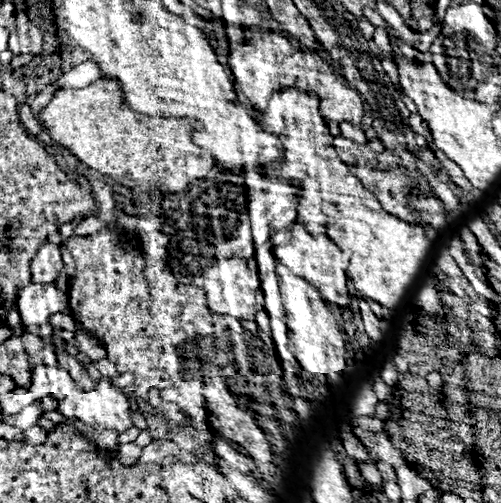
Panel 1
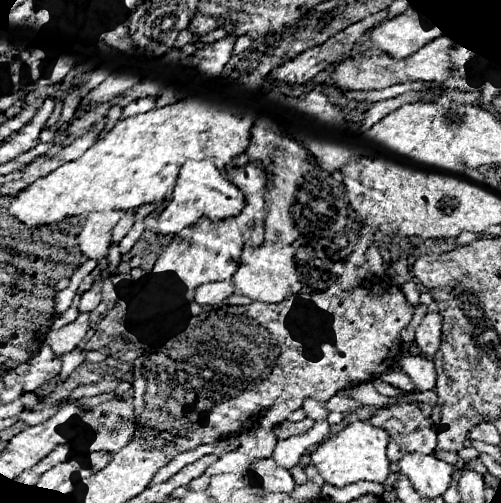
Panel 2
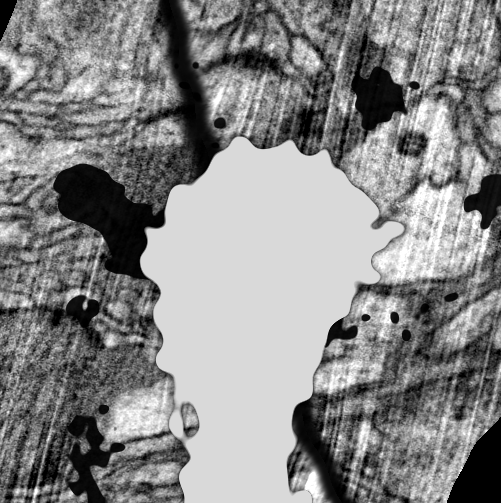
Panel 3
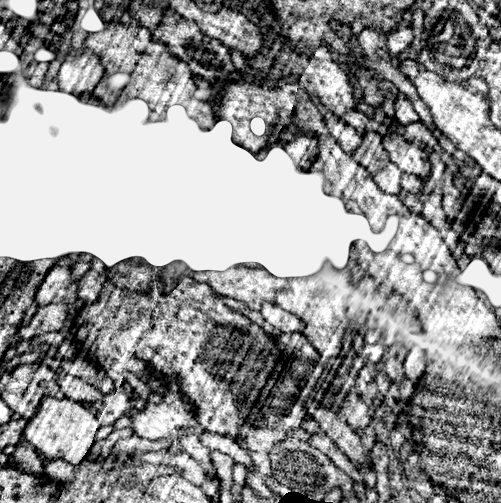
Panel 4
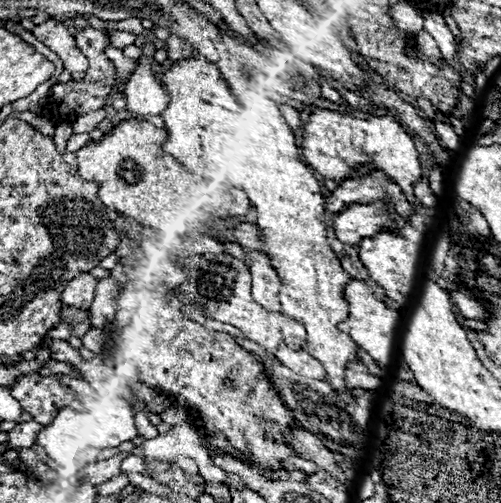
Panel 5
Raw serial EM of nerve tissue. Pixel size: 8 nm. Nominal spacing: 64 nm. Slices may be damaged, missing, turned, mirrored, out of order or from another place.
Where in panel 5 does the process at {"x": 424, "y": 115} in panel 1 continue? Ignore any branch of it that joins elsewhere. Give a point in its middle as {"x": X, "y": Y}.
{"x": 481, "y": 174}

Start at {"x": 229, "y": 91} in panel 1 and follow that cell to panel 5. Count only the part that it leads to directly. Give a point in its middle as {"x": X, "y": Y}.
{"x": 212, "y": 139}

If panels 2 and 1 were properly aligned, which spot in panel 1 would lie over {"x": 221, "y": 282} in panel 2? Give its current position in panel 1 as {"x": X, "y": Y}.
{"x": 268, "y": 320}

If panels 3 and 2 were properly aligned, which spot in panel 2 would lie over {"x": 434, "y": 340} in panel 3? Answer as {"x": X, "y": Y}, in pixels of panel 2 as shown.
{"x": 329, "y": 86}

